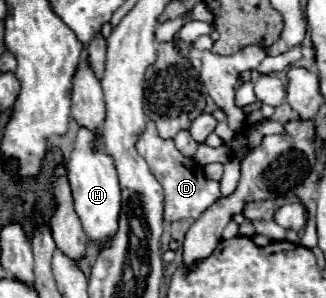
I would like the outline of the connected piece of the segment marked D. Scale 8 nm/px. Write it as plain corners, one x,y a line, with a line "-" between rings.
148,120
144,136
136,142
136,150
138,154
148,162
148,166
152,168
152,174
156,176
156,180
162,184
164,188
164,220
174,222
174,220
198,220
200,214
210,208
216,200
222,198
220,194
220,184
214,180
208,180
202,172
202,168
190,160
184,158
172,140
160,140
160,136
156,136
156,126
152,124
152,120

